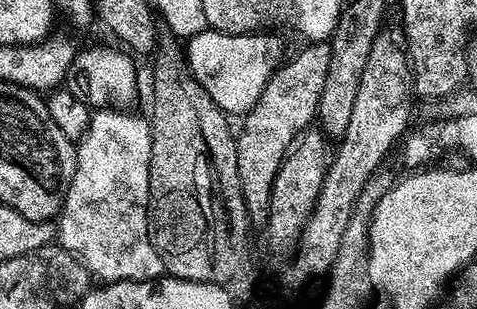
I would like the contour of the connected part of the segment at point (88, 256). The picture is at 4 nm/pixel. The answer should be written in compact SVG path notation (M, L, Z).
M99 110L94 113L85 130L85 134L77 142L75 153L75 173L73 182L65 194L63 209L57 217L57 240L60 245L69 251L83 263L92 277L103 282L114 282L117 280L157 280L164 275L165 269L157 250L151 241L151 226L147 222L147 207L149 206L149 162L151 161L151 126L146 115L134 116L131 110Z

